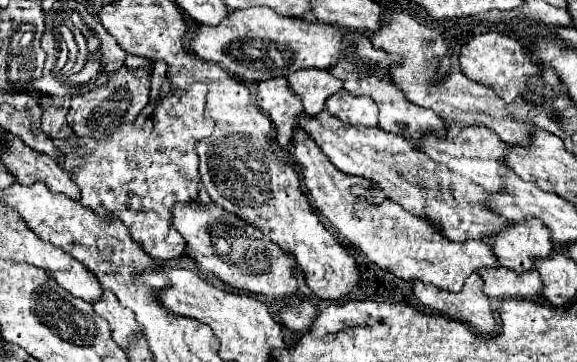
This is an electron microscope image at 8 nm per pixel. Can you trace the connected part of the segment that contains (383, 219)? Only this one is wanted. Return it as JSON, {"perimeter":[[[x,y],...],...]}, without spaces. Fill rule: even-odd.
{"perimeter":[[[301,131],[297,137],[293,137],[291,155],[301,169],[305,189],[309,191],[315,209],[381,269],[405,281],[423,281],[457,293],[473,271],[499,267],[493,247],[487,241],[455,243],[431,227],[429,221],[415,217],[391,199],[375,205],[365,197],[355,197],[349,189],[353,186],[370,187],[370,181],[341,173],[325,157],[325,153],[317,149],[317,143],[309,137],[309,133]]]}

